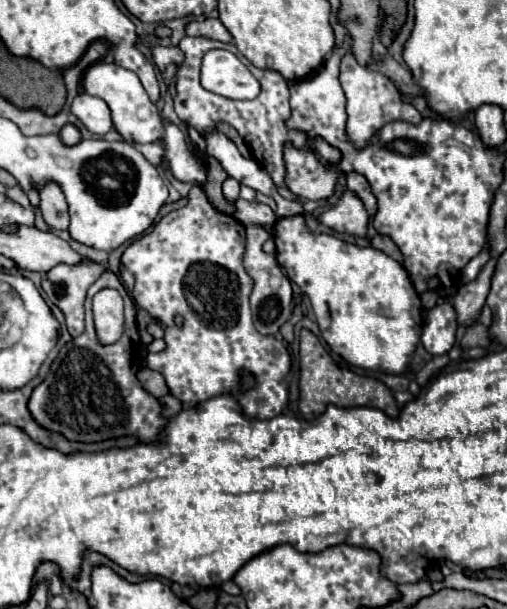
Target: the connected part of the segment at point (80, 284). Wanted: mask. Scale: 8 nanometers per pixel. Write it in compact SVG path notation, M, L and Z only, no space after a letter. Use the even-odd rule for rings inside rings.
M83 258L73 266L57 264L43 276L41 288L45 290L47 298L65 314L67 330L73 338L85 330L85 294L101 272L103 268L95 260Z

